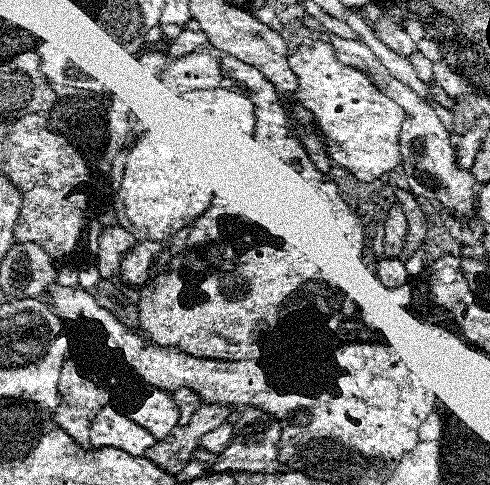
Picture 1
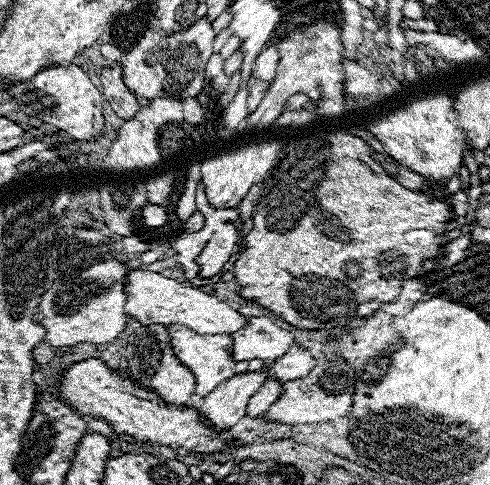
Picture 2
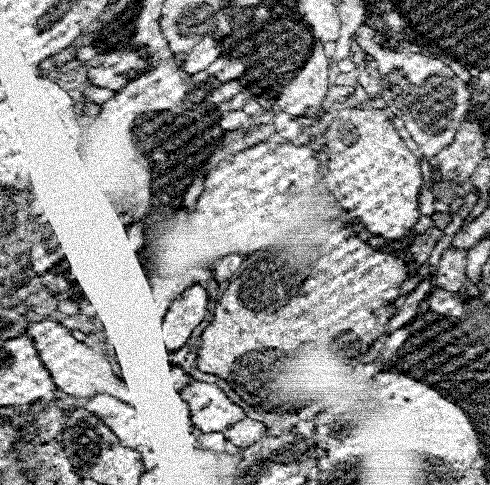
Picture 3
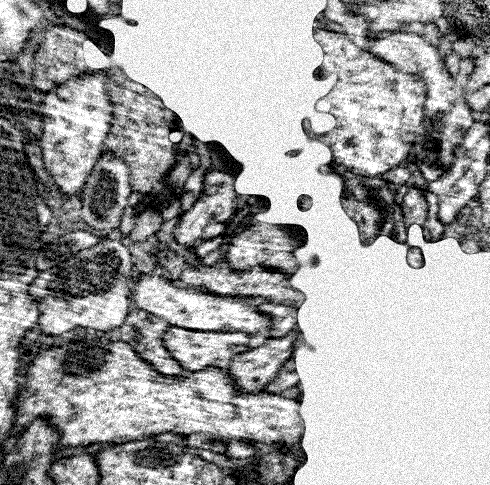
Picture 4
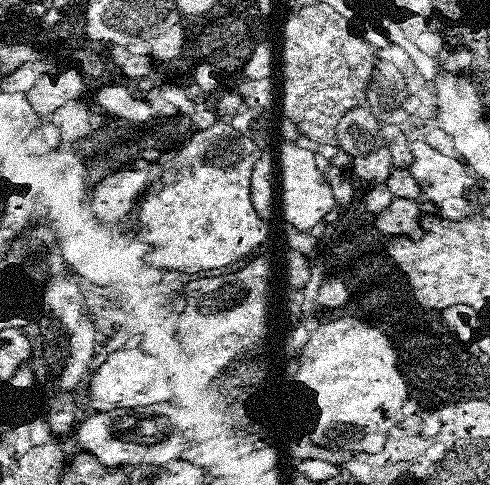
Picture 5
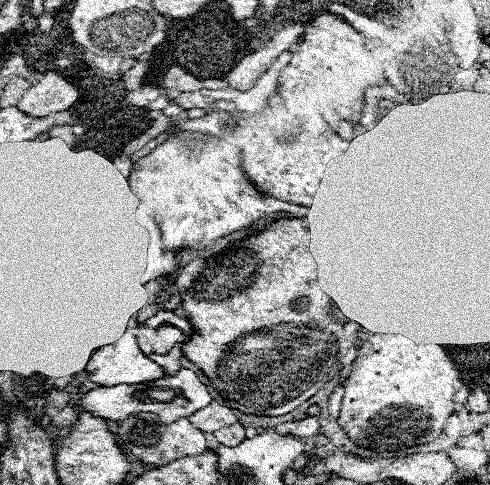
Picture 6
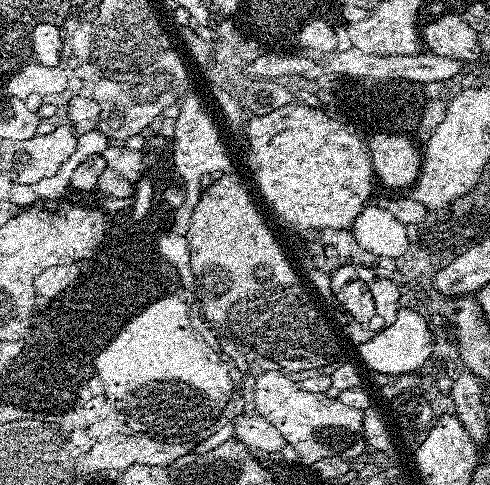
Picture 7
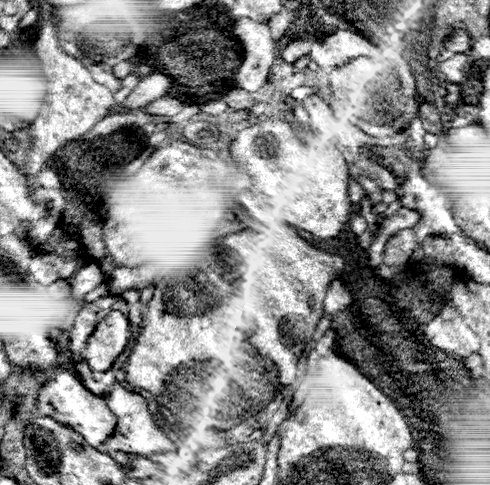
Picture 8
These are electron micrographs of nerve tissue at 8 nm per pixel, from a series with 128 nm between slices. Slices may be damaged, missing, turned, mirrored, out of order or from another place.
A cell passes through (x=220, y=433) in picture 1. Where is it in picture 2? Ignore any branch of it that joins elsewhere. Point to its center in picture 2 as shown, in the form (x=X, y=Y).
(x=296, y=363)

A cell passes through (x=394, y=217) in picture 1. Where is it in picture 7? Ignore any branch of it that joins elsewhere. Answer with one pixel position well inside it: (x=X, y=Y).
(x=111, y=184)

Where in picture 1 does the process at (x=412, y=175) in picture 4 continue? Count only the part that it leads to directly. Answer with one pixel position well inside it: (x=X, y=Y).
(x=418, y=224)

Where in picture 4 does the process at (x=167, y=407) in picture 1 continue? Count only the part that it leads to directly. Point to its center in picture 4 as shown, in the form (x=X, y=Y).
(x=184, y=308)

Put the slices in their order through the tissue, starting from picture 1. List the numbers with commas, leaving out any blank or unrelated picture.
1, 4, 2, 3, 8, 7, 6, 5

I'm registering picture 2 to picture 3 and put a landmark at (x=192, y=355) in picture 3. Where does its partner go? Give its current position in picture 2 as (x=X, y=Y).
(x=222, y=291)

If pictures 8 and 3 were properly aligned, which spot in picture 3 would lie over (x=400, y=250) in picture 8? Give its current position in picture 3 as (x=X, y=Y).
(x=454, y=267)

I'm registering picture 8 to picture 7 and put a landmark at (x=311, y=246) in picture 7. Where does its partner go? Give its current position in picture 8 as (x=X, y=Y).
(x=154, y=288)

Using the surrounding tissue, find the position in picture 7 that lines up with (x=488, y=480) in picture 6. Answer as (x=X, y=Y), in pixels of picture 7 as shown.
(x=84, y=461)

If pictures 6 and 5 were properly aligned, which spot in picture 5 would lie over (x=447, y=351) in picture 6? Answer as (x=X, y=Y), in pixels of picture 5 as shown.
(x=413, y=369)

